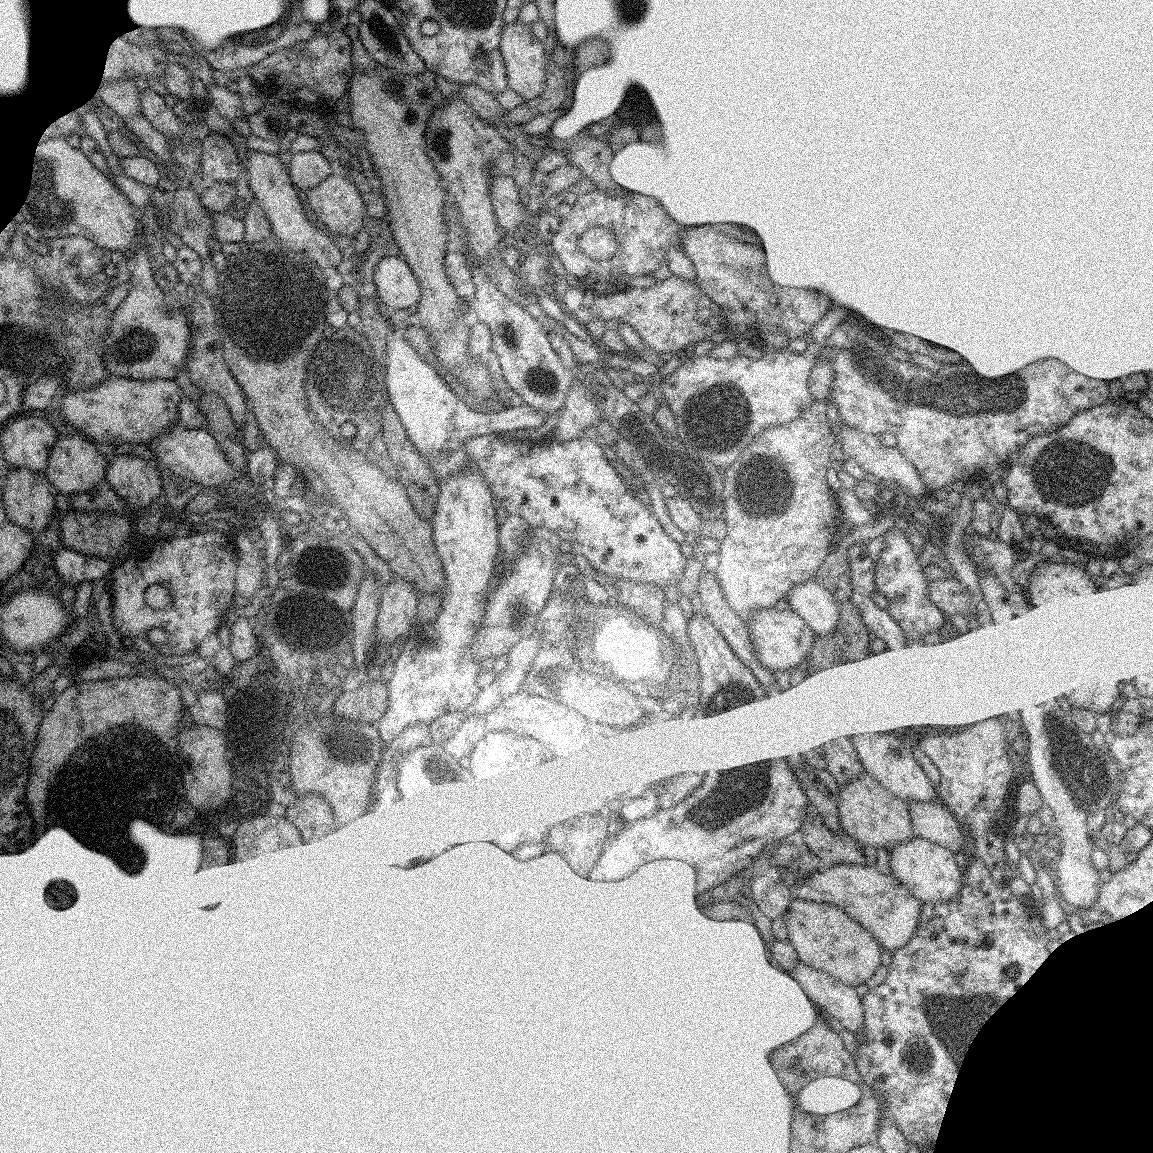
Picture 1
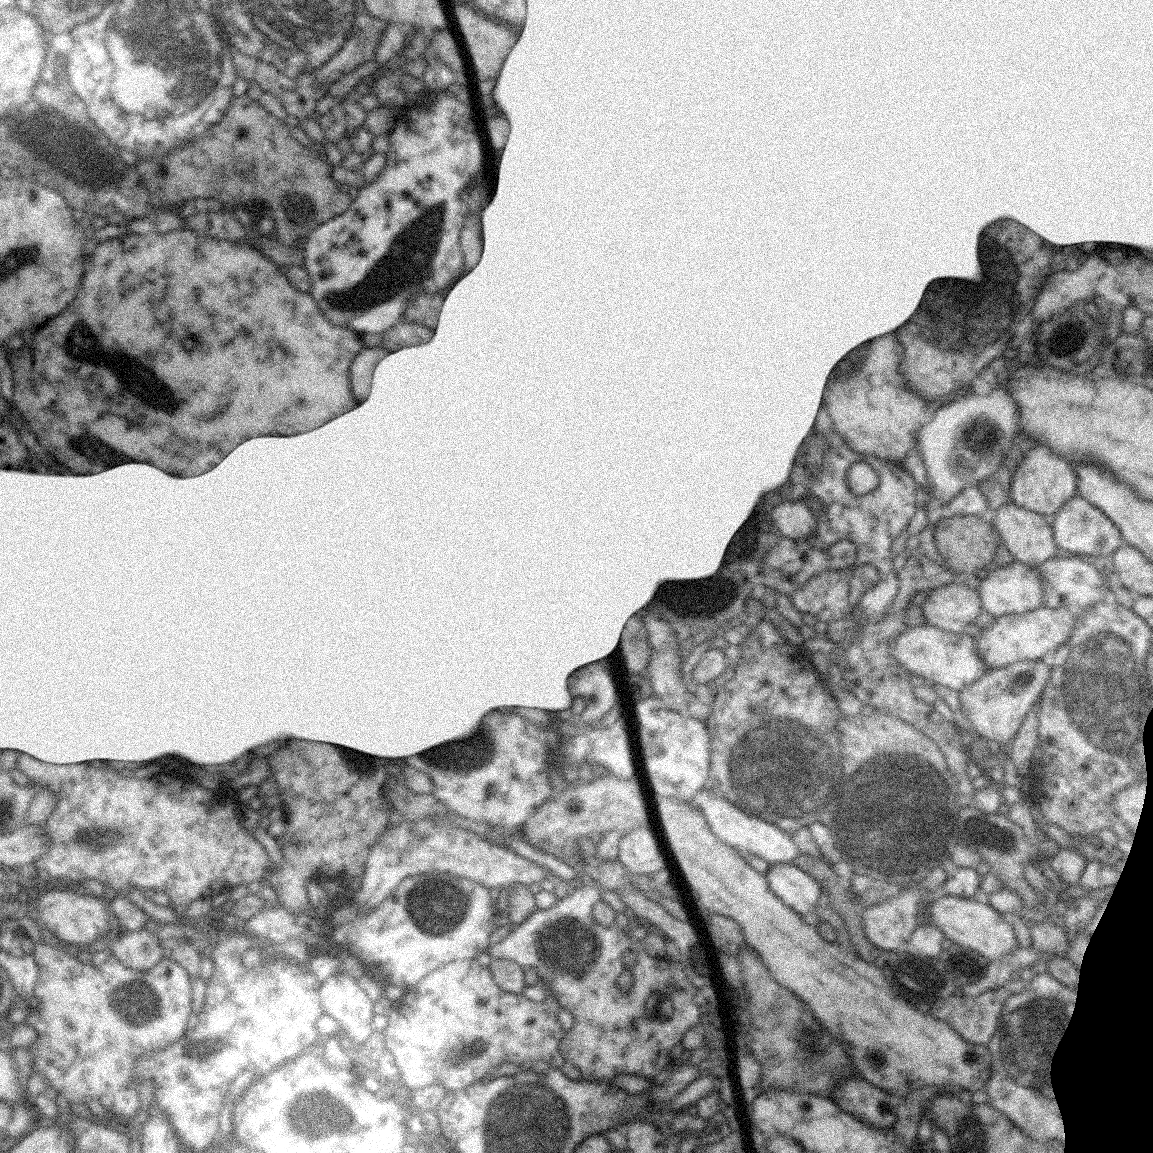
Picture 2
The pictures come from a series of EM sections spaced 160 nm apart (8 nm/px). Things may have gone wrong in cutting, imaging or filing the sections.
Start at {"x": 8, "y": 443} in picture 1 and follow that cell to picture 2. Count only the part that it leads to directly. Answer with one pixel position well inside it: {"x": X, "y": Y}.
{"x": 1065, "y": 582}

